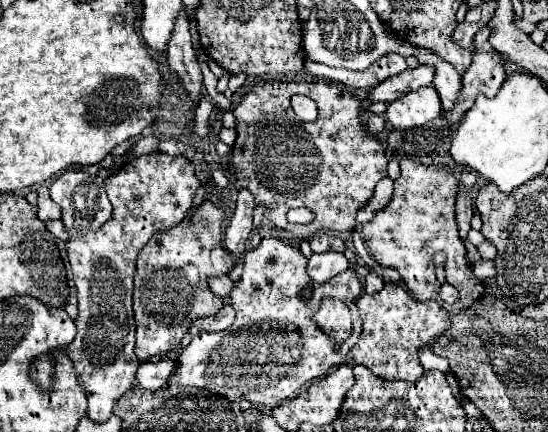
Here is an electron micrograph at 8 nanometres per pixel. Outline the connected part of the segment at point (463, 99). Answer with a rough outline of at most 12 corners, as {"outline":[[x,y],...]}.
{"outline":[[489,27],[475,35],[477,53],[463,75],[453,111],[457,125],[477,95],[493,97],[505,81],[505,55],[487,43]]}

